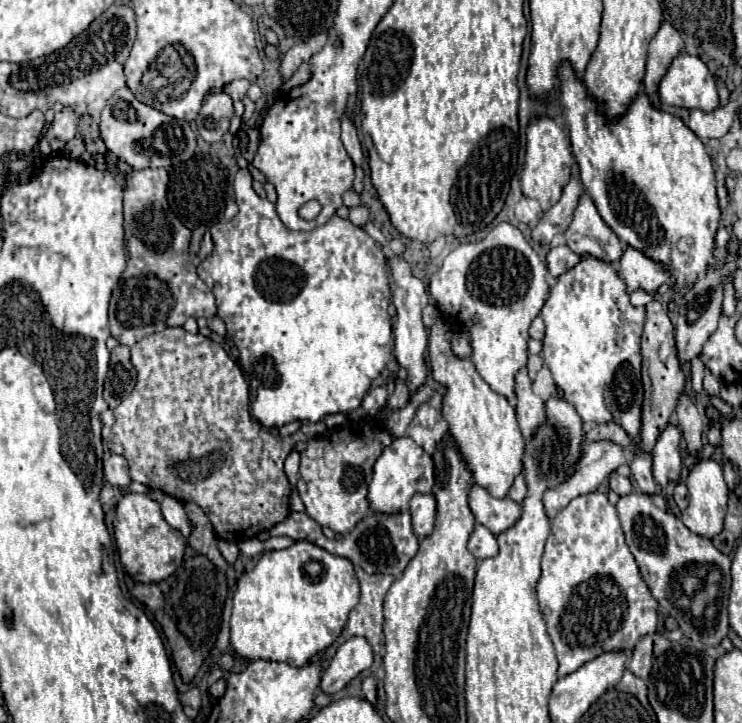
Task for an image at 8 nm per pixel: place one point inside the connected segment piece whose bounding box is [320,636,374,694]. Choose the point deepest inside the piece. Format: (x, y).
(355, 655)

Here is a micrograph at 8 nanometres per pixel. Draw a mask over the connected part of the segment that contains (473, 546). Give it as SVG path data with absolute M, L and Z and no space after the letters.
M478 524L472 532L472 536L470 536L468 548L478 560L484 560L484 558L494 558L496 556L498 542L496 542L496 536L488 528Z

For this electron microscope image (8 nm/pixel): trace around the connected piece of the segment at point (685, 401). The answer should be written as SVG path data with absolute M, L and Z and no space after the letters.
M682 394L680 400L678 400L678 408L676 408L676 418L678 418L678 426L682 430L682 436L686 440L686 454L684 454L684 464L688 468L696 466L696 462L700 460L698 456L694 456L692 452L700 452L702 450L702 440L700 440L700 434L702 434L702 420L698 416L698 410L694 406L694 402Z

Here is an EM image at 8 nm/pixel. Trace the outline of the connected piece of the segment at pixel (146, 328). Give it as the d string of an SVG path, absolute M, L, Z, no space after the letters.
M146 168L132 172L132 178L126 182L124 190L124 230L126 230L126 250L128 266L118 282L118 288L112 292L108 322L110 332L118 344L132 346L148 334L156 334L164 328L182 326L188 318L212 318L216 316L216 298L210 288L198 278L196 266L188 254L190 230L170 212L166 202L168 188L168 168Z

